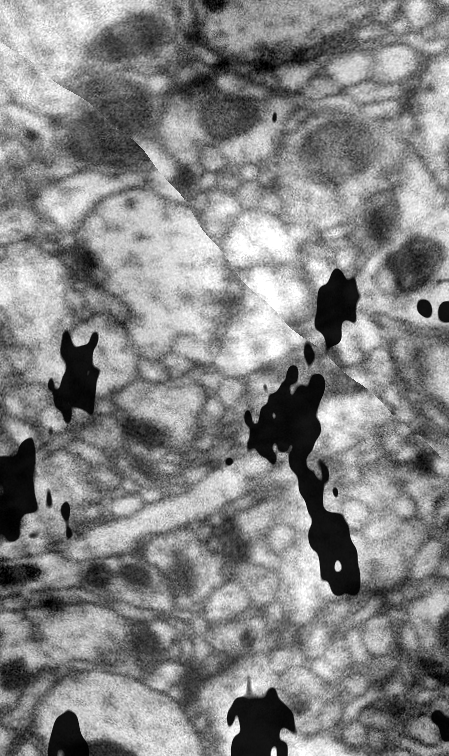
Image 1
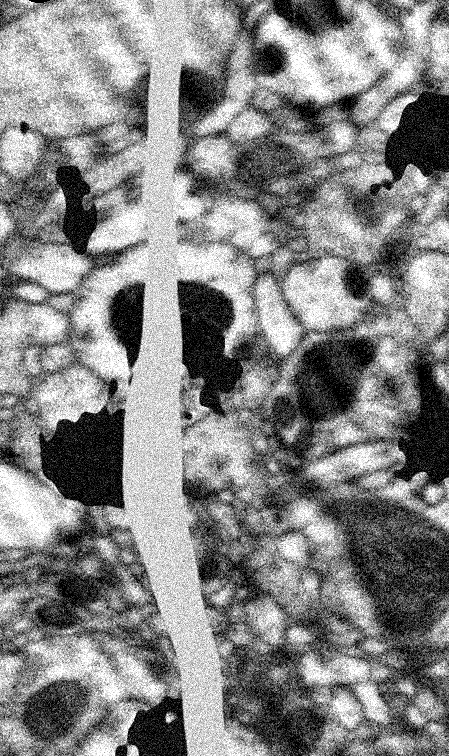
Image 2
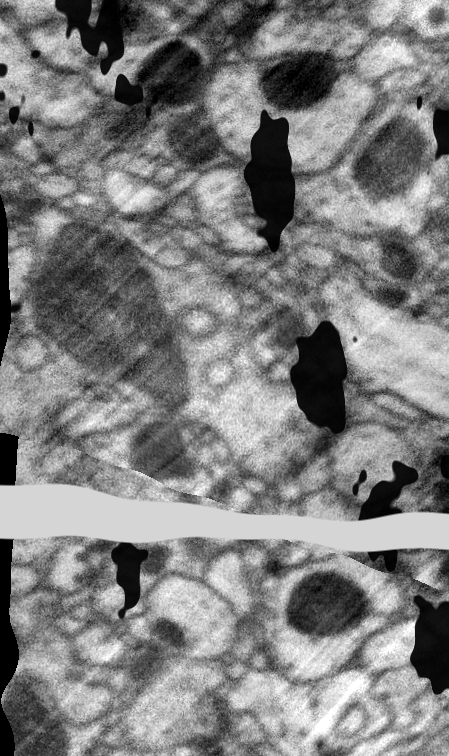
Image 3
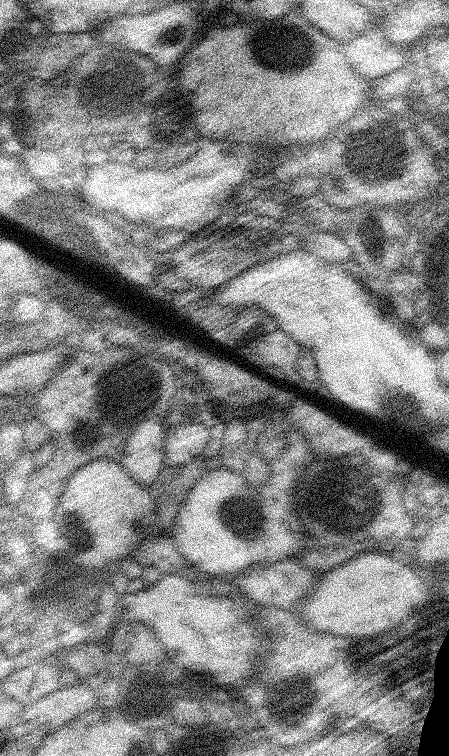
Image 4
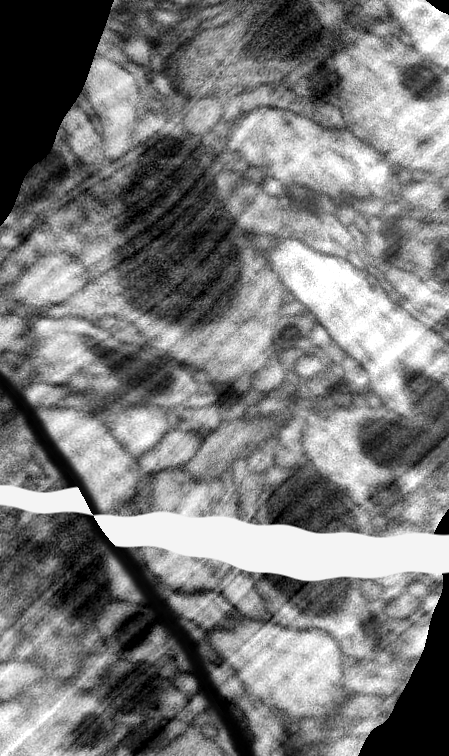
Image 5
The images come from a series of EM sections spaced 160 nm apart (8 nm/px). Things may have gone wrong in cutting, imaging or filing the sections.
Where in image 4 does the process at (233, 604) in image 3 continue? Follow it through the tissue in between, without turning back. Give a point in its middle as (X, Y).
(142, 454)

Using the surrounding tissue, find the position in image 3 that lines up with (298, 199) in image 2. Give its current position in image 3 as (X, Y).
(230, 720)

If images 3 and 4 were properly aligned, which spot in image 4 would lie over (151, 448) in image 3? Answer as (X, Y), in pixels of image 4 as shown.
(135, 383)

